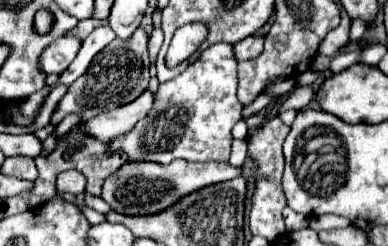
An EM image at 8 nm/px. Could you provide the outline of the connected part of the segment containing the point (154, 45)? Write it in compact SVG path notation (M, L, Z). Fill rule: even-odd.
M154 29L152 35L150 35L150 41L148 41L148 49L150 49L150 67L149 74L153 78L156 76L156 55L160 51L160 45L162 45L162 29Z

